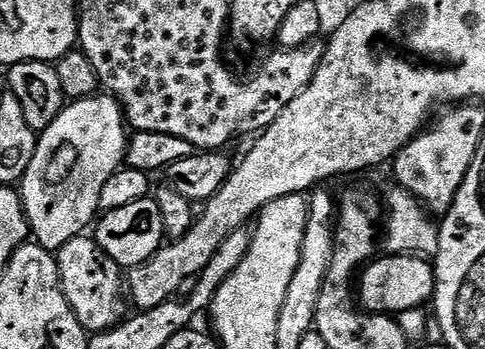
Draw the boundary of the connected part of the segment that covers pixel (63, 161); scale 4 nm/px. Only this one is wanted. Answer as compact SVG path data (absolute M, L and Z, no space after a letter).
M95 93L63 106L56 121L40 132L32 165L28 165L20 184L33 242L56 253L95 222L100 189L123 166L127 142L122 107L113 95Z

